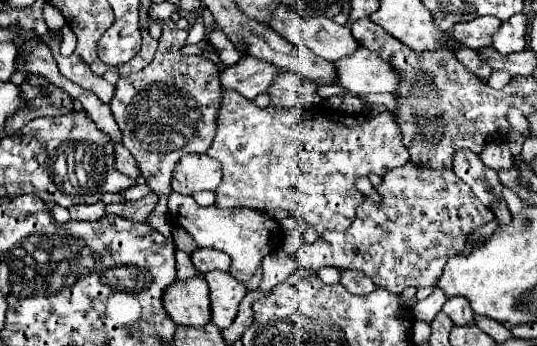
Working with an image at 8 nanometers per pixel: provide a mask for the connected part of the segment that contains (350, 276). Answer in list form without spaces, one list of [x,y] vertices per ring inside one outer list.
[[[342,270],[340,272],[340,284],[348,290],[348,292],[354,292],[354,294],[364,294],[366,292],[372,292],[376,286],[372,284],[372,280],[358,272],[358,270]]]

